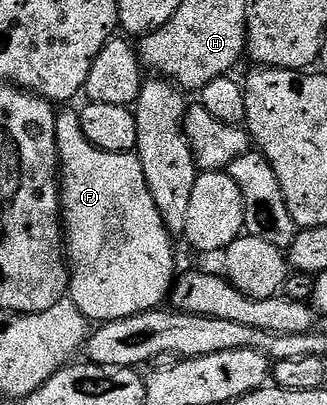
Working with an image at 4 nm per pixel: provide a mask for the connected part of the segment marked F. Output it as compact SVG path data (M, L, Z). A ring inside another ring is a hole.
M61 110L56 117L56 153L58 156L58 186L60 189L60 209L62 212L62 234L66 244L66 262L68 264L68 290L74 305L89 321L97 324L108 323L112 319L125 319L143 311L154 311L161 306L160 303L169 298L172 284L177 278L176 255L172 252L173 236L168 234L166 225L158 213L158 205L154 205L154 197L150 197L150 189L146 185L146 177L142 173L142 165L135 154L110 153L86 141L86 133L82 133L82 121L75 110Z

